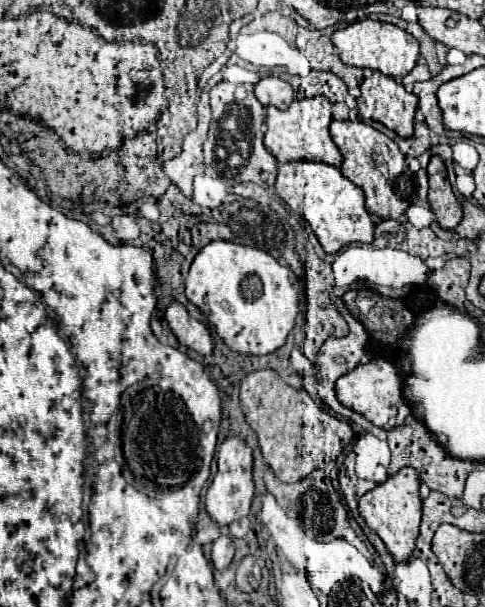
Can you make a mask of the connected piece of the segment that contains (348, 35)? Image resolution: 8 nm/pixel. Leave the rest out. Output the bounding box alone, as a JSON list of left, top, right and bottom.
[331,20,419,78]

